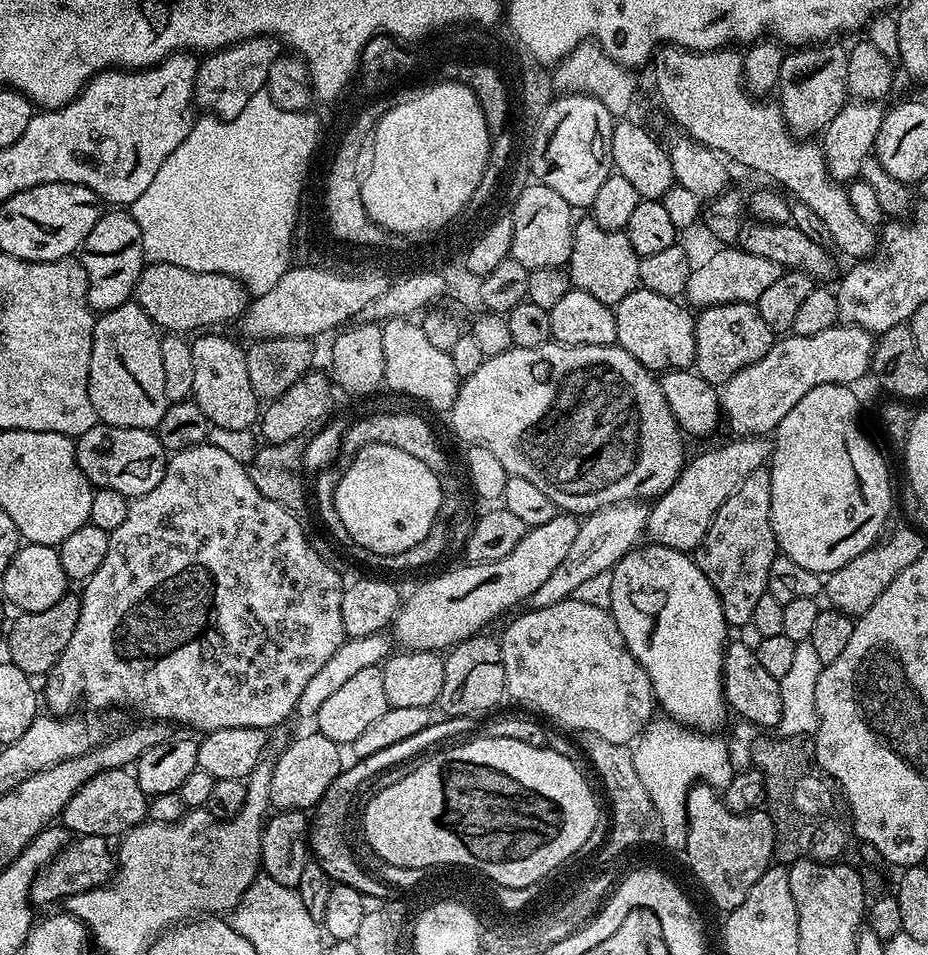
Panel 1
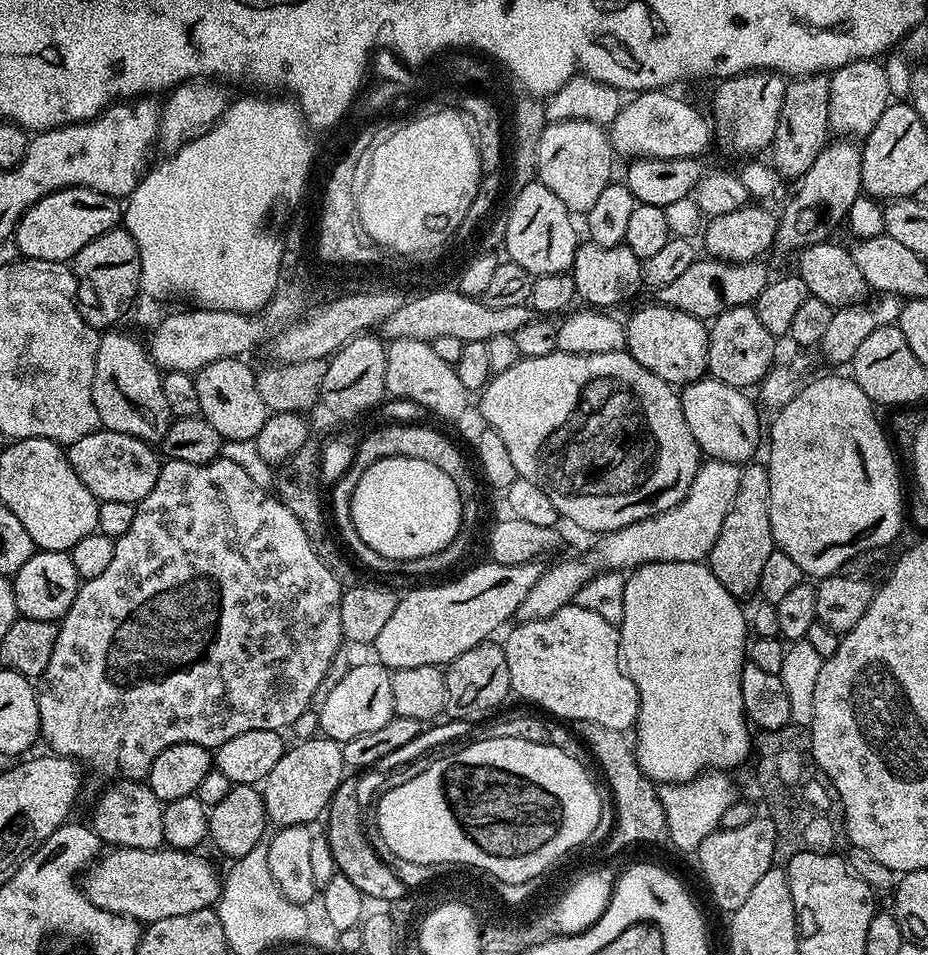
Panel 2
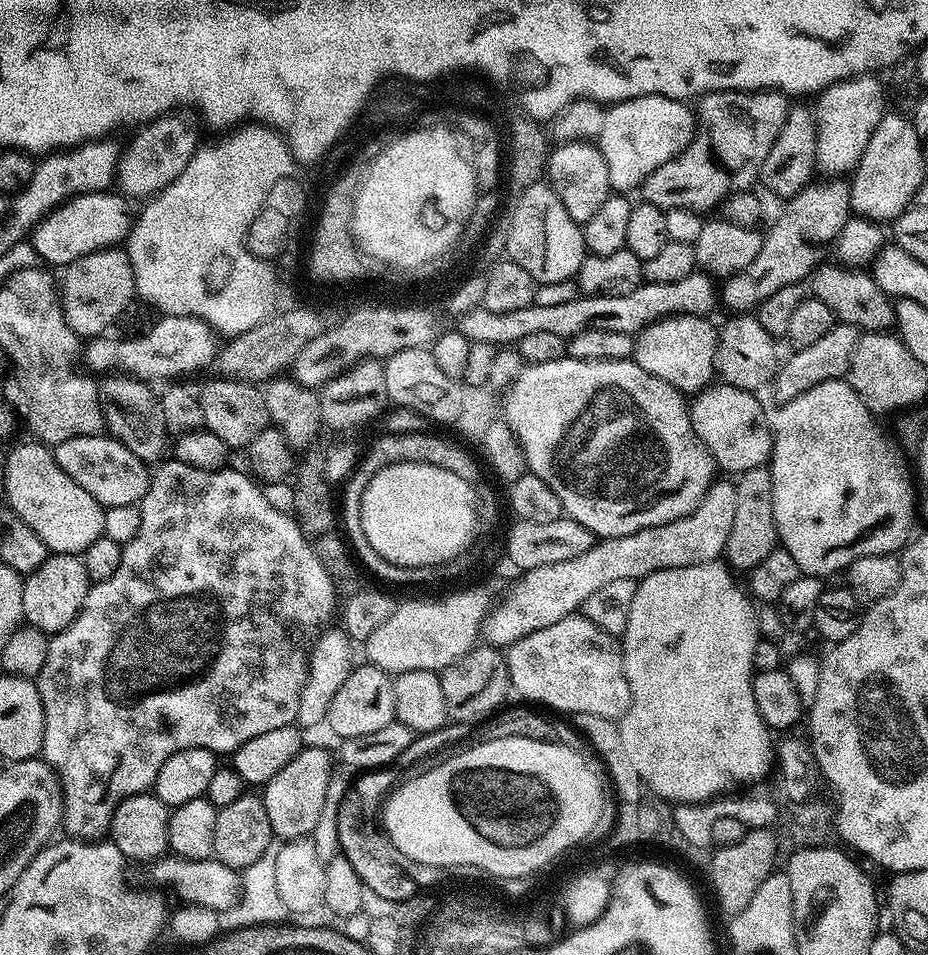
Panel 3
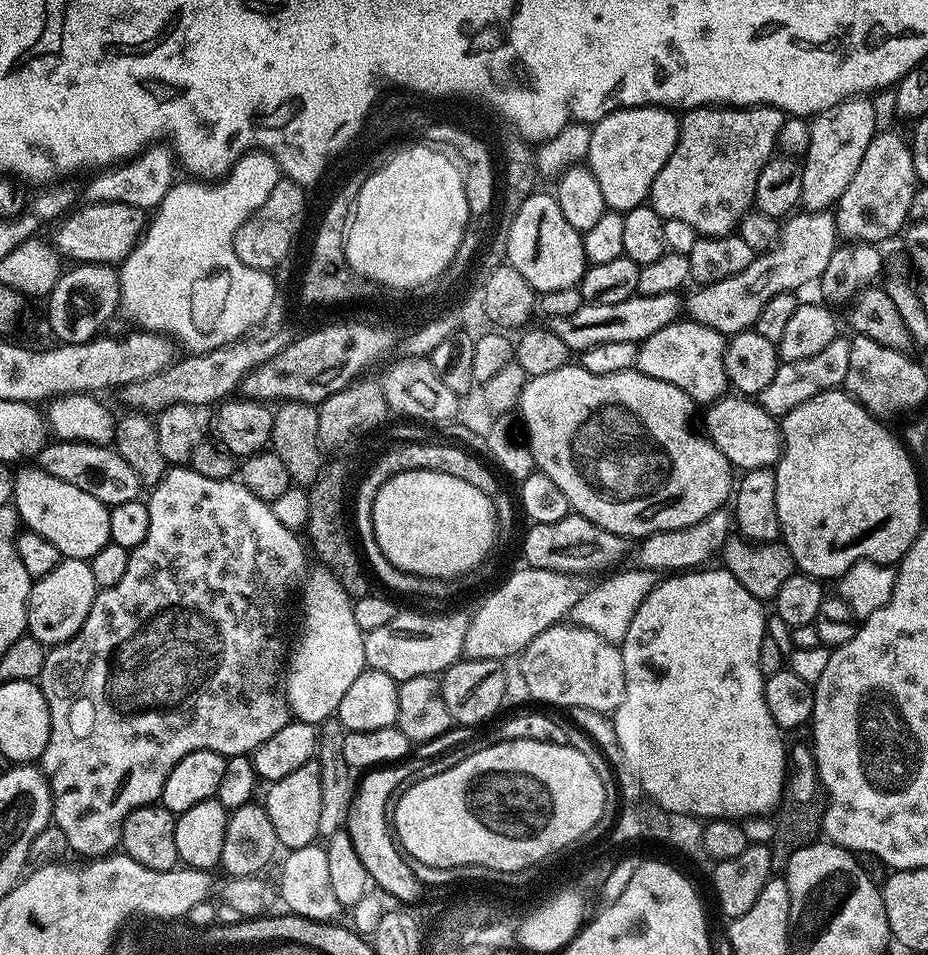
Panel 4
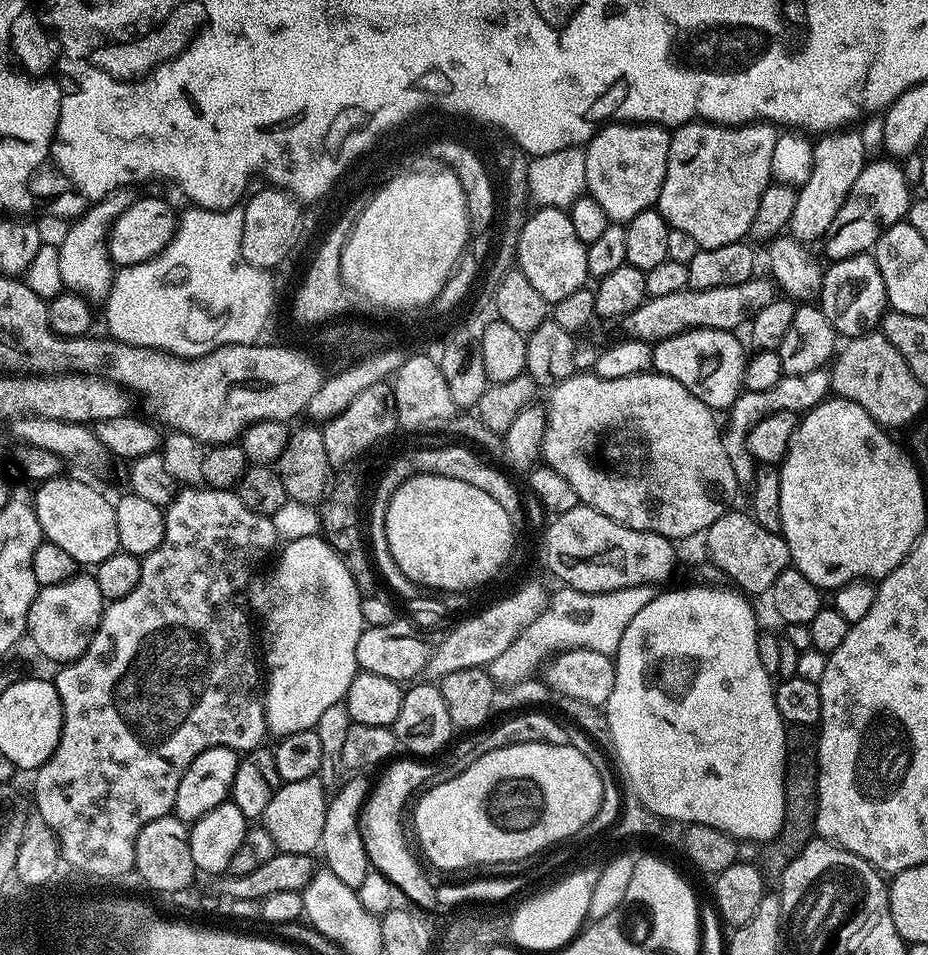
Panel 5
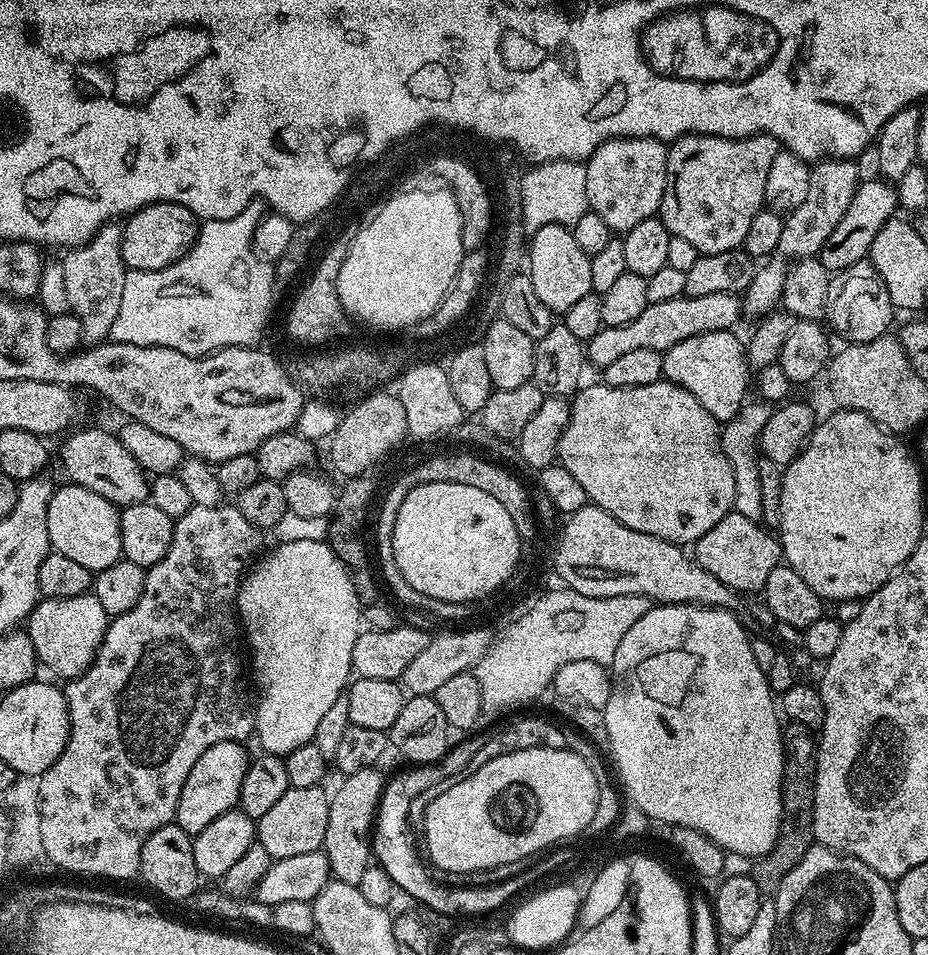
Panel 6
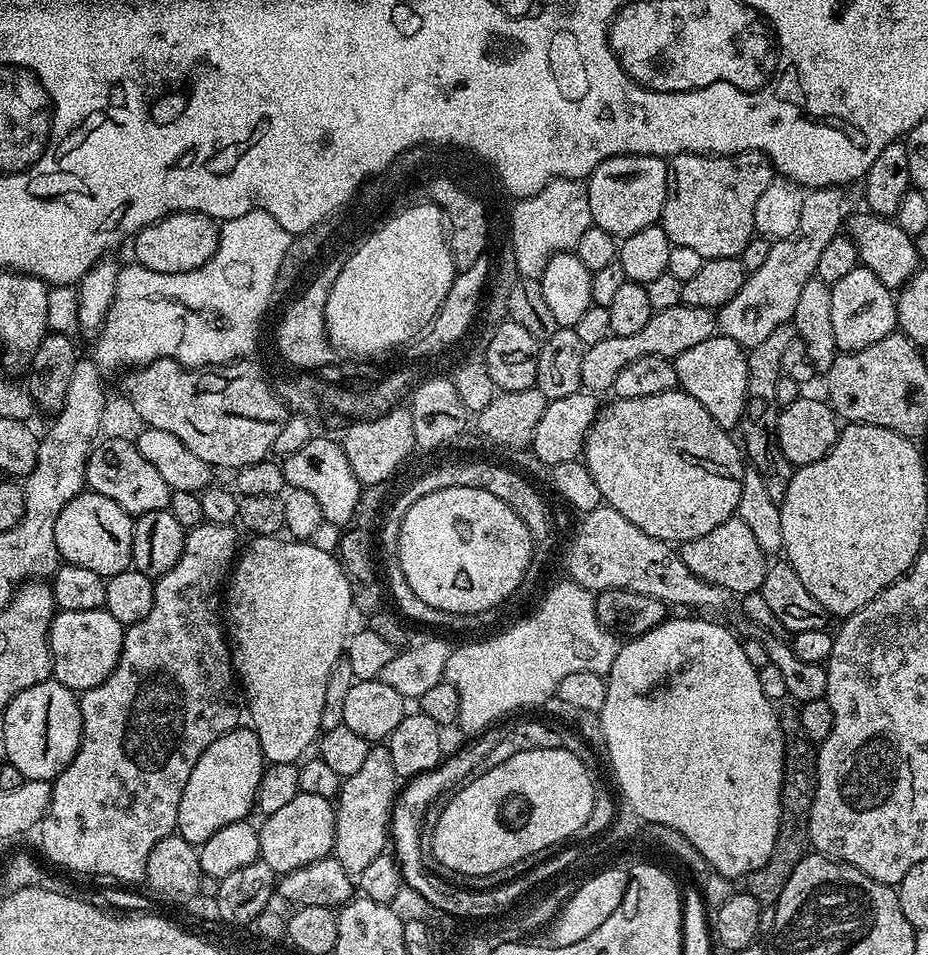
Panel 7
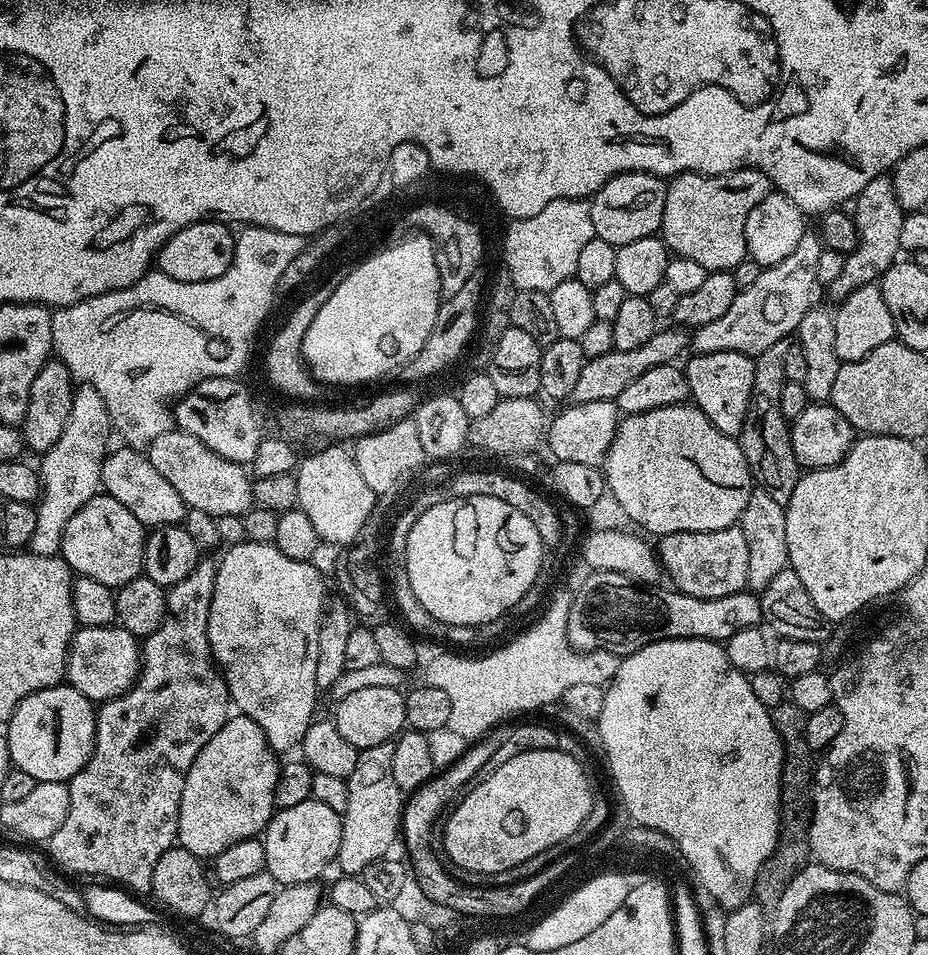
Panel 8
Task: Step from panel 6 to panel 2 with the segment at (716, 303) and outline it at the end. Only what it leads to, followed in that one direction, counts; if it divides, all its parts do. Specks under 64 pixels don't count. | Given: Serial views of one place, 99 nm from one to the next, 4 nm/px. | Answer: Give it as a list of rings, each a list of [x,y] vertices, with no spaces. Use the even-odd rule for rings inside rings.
[[[848,138],[833,139],[824,147],[822,154],[818,154],[817,160],[814,161],[814,166],[810,166],[810,170],[806,170],[806,174],[800,177],[795,185],[794,195],[787,204],[783,205],[779,213],[775,243],[777,249],[781,248],[784,252],[796,254],[800,249],[808,248],[811,244],[825,243],[829,239],[828,223],[833,220],[834,223],[843,225],[847,221],[850,206],[854,206],[856,199],[862,195],[861,151],[861,145]]]

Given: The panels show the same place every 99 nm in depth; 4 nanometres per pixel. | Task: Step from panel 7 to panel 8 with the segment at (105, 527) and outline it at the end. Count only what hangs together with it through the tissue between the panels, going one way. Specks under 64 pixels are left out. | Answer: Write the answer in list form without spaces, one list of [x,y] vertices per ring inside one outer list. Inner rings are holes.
[[[97,494],[94,498],[90,498],[90,502],[86,502],[86,506],[82,506],[82,510],[78,510],[78,514],[74,514],[74,518],[70,518],[70,522],[66,522],[59,555],[64,557],[64,561],[72,567],[76,576],[94,578],[94,582],[102,582],[102,586],[110,586],[115,590],[142,575],[145,535],[145,525],[140,524],[138,518],[134,518],[134,514],[130,514],[130,510],[122,506],[122,502],[107,494]]]

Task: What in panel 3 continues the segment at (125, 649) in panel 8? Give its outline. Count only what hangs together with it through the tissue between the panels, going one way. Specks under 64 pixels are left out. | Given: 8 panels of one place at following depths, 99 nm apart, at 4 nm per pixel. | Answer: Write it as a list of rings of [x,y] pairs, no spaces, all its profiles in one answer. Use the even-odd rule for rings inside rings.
[[[49,555],[48,560],[42,562],[42,566],[38,566],[38,570],[27,573],[23,577],[23,581],[24,620],[31,627],[45,634],[55,634],[66,630],[70,626],[70,622],[74,622],[74,618],[80,613],[86,602],[86,594],[90,587],[86,566],[79,555]]]

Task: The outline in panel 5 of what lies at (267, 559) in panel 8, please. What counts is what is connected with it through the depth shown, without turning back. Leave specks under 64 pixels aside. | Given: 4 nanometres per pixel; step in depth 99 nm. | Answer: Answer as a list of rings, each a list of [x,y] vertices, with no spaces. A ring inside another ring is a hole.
[[[323,535],[298,538],[283,545],[280,557],[272,572],[257,575],[250,584],[253,613],[260,615],[264,627],[262,636],[262,664],[266,669],[264,713],[268,719],[268,731],[279,738],[298,730],[315,729],[329,706],[341,703],[350,690],[350,682],[357,674],[356,651],[358,638],[364,633],[365,623],[360,605],[362,593],[354,582],[344,560],[329,546]]]

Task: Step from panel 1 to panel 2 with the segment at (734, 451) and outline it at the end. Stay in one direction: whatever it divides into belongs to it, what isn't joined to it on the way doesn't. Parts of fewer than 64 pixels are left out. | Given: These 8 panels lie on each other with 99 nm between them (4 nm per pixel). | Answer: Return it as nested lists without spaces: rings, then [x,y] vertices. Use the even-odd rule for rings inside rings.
[[[705,459],[698,470],[696,481],[690,486],[686,498],[678,502],[678,506],[670,506],[670,510],[662,514],[642,518],[642,522],[630,522],[630,526],[622,526],[616,532],[601,535],[597,539],[600,541],[585,556],[564,560],[553,568],[545,567],[538,582],[534,582],[526,598],[522,598],[515,619],[523,622],[550,618],[550,614],[573,603],[578,590],[582,590],[582,586],[586,586],[586,582],[590,582],[590,578],[599,572],[631,570],[650,562],[698,564],[707,561],[714,542],[718,542],[718,534],[722,534],[722,522],[726,522],[734,494],[738,494],[740,469],[741,465],[725,460]]]

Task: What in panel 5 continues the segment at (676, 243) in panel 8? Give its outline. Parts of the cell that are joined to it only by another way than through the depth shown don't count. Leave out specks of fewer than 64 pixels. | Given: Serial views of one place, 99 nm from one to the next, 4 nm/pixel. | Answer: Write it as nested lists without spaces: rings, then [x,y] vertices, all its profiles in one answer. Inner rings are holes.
[[[693,122],[673,127],[670,132],[670,158],[666,162],[666,178],[655,202],[655,207],[669,228],[677,228],[693,236],[700,249],[730,246],[744,240],[752,231],[754,213],[758,211],[758,198],[762,198],[774,180],[771,162],[777,135],[777,125],[771,122],[735,126]]]

